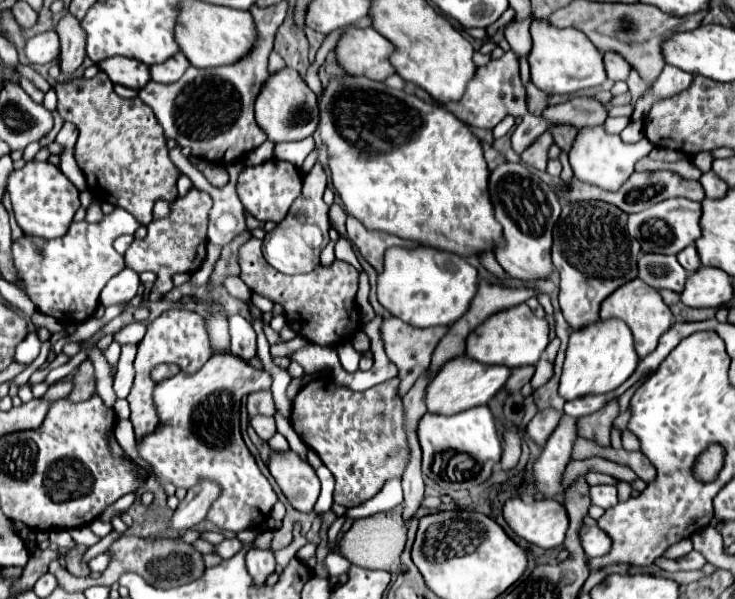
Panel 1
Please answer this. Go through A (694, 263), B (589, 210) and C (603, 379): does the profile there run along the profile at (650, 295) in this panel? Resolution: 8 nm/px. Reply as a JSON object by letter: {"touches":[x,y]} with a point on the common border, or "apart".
{"A":"apart","B":{"touches":[613,292]},"C":{"touches":[628,328]}}

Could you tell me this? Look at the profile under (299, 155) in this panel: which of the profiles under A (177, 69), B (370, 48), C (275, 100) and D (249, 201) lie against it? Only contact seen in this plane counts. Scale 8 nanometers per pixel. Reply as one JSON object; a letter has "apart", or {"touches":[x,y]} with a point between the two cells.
{"A":"apart","B":"apart","C":{"touches":[293,141]},"D":{"touches":[288,162]}}

